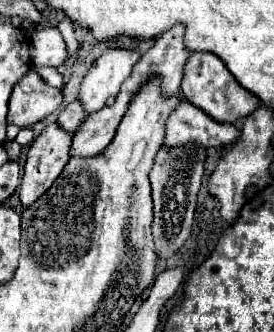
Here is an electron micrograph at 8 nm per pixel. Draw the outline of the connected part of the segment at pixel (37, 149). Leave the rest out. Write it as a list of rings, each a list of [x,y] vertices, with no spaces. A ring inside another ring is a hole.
[[[48,125],[30,145],[28,159],[24,165],[24,177],[20,185],[20,201],[28,207],[32,205],[62,173],[66,161],[70,159],[72,133],[58,129],[58,125]]]

